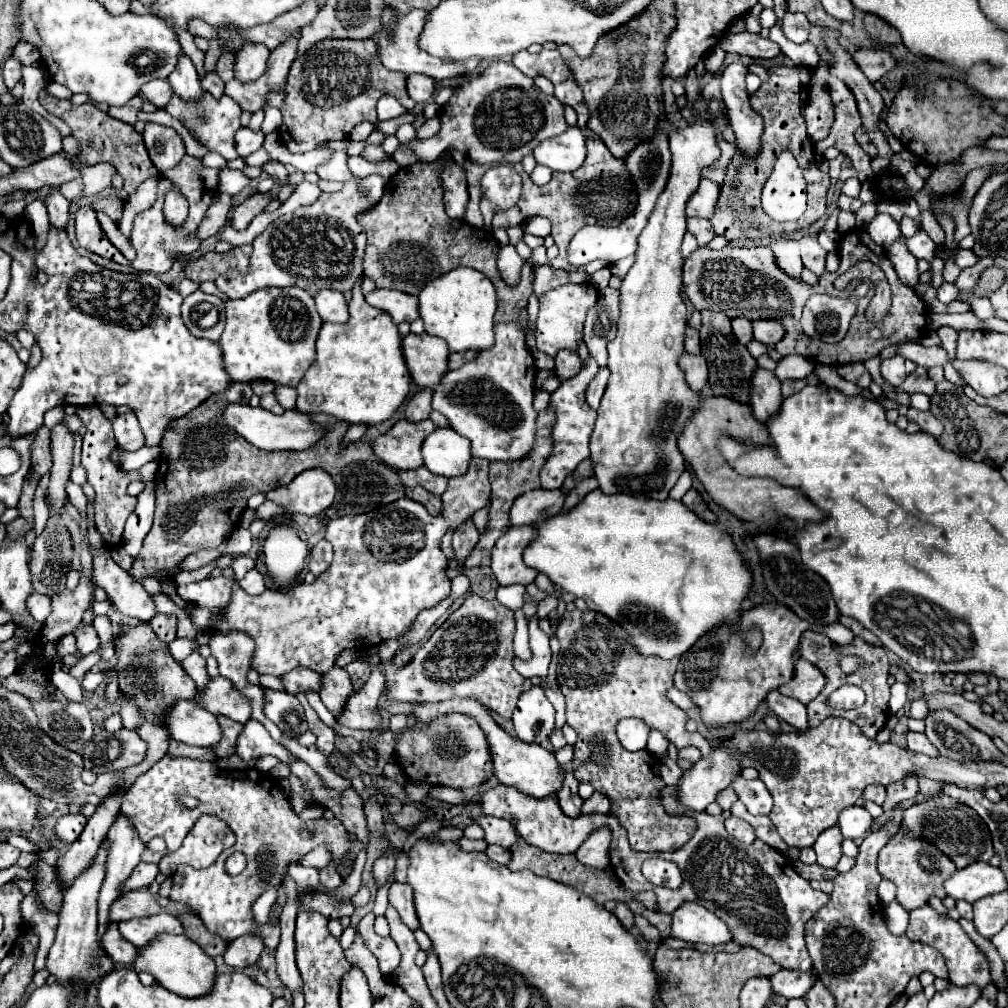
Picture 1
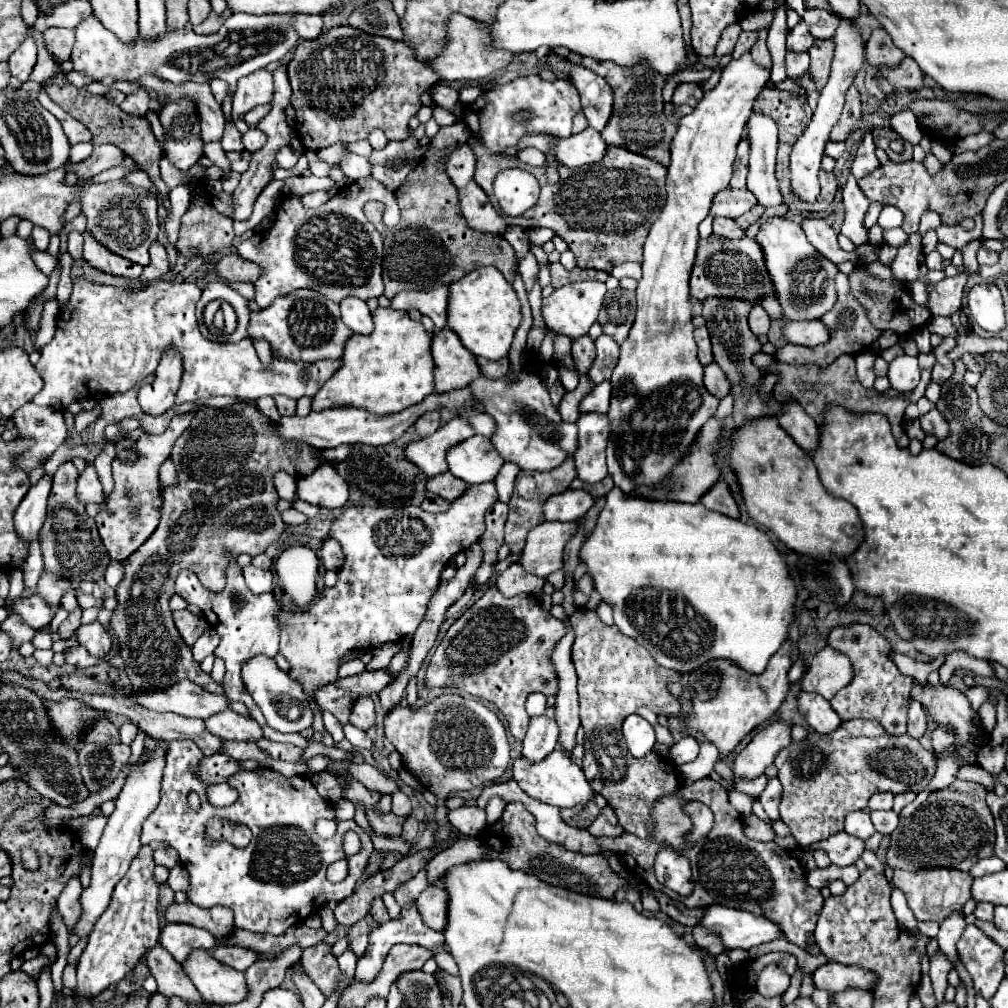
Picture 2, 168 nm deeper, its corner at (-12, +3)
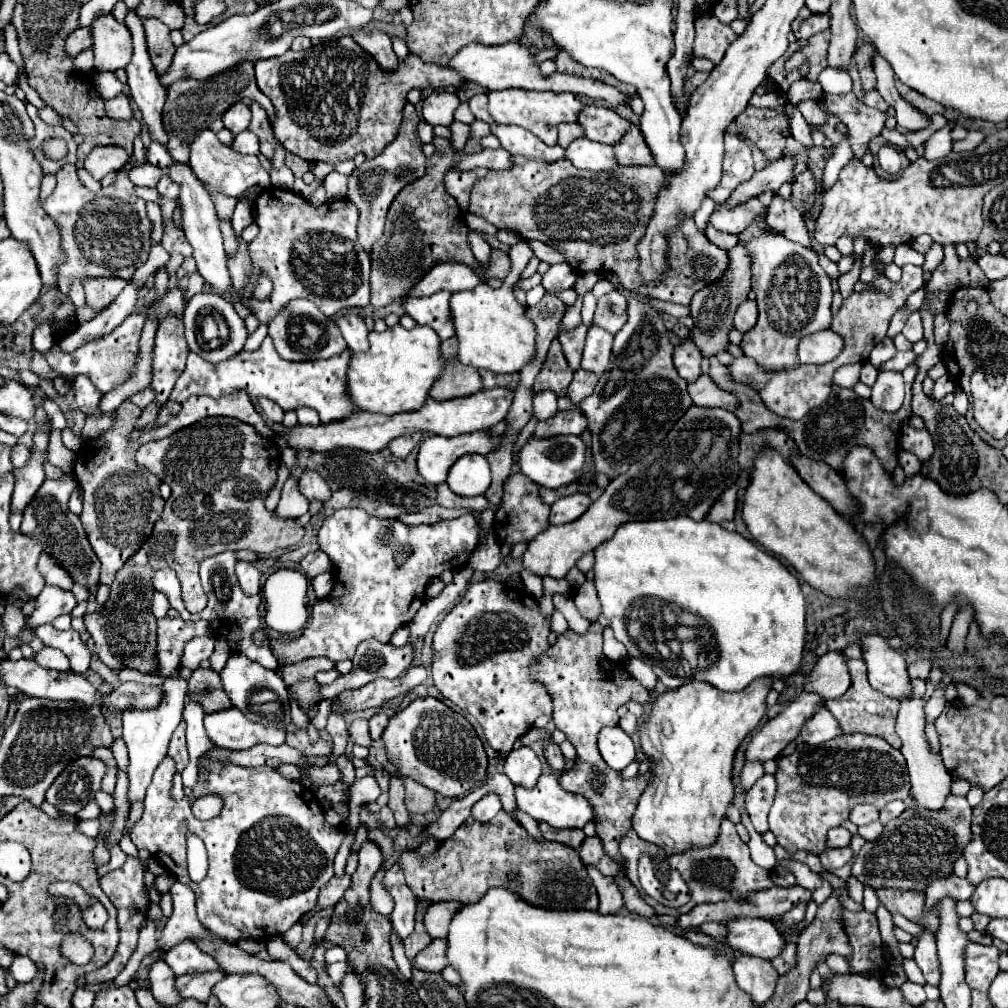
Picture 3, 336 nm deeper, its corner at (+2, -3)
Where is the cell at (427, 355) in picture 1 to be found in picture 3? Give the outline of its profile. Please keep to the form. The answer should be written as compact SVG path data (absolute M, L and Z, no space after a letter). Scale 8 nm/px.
M456 338L444 340L442 342L442 352L444 358L448 360L442 378L434 384L430 396L438 402L442 400L452 400L452 398L462 398L468 394L474 394L482 390L480 374L472 366L464 366L456 358Z

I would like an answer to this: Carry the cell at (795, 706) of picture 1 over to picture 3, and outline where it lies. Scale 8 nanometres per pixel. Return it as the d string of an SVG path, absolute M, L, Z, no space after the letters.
M820 708L802 728L802 740L806 744L822 744L828 742L836 736L840 736L840 724L836 722L836 718L828 712L828 708Z

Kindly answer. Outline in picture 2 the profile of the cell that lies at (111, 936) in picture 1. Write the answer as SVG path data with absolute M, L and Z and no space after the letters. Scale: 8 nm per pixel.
M156 944L154 948L148 948L144 954L144 960L152 972L152 976L158 982L158 992L164 996L180 996L190 1004L202 1006L206 1000L198 994L190 978L182 972L180 964L160 946Z

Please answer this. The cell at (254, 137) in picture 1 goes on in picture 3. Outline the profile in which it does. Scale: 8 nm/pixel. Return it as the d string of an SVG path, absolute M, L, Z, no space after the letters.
M244 130L234 138L234 150L240 154L258 154L258 146L258 138L250 130Z

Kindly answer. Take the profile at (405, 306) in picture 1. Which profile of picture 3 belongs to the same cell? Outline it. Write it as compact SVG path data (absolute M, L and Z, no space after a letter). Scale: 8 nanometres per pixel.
M436 292L426 298L406 298L404 308L418 324L432 326L442 340L448 340L454 336L452 312L448 310L450 296L450 292Z

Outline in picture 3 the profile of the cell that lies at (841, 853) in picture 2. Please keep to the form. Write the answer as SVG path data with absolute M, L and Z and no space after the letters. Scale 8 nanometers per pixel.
M850 846L848 848L828 848L820 854L820 860L822 860L822 866L826 870L830 870L830 868L840 868L840 866L848 864L852 860L852 856L854 856L854 852Z

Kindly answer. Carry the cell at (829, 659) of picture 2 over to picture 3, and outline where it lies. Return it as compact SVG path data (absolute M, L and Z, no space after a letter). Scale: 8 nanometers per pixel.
M840 652L824 654L804 684L804 690L816 692L826 700L840 698L848 688L850 688L850 672Z

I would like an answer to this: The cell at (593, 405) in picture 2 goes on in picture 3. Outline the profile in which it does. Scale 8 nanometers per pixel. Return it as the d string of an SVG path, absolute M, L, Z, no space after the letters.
M580 410L558 412L556 416L552 416L544 422L538 422L532 438L552 438L552 436L560 436L560 434L580 436L586 428L588 428L588 422Z

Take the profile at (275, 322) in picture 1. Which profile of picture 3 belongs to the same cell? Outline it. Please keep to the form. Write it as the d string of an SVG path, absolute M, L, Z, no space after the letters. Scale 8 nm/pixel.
M292 300L270 324L268 324L268 336L274 340L276 352L290 362L306 362L306 360L318 360L318 358L330 358L334 354L340 354L346 348L346 342L338 330L338 326L324 316L314 302L310 300Z

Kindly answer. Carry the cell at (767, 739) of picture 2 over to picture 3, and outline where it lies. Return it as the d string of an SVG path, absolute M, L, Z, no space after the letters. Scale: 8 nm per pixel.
M802 692L794 702L790 702L778 716L768 720L760 732L754 734L746 750L746 760L772 760L798 738L802 724L812 718L812 714L824 706L824 698L812 692Z

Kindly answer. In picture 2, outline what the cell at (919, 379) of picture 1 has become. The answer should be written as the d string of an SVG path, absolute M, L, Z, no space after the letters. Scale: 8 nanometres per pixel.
M842 354L838 360L834 360L834 364L826 366L826 368L818 368L818 366L812 366L812 364L804 364L804 366L792 366L792 364L782 364L782 362L776 362L772 366L768 366L764 372L778 372L780 374L780 380L778 384L774 386L774 398L778 402L784 402L788 396L796 398L806 414L810 414L816 424L822 422L822 414L826 410L828 404L842 404L854 412L880 412L884 414L890 424L892 424L892 434L894 438L898 440L900 446L908 446L908 436L906 432L902 430L902 418L905 416L905 409L908 406L908 402L916 402L918 398L924 396L924 390L926 386L930 384L930 370L934 366L934 354L924 354L924 356L918 356L920 360L920 370L922 370L922 378L920 378L920 384L914 392L908 392L908 394L900 394L900 392L894 392L892 388L888 388L886 392L876 392L876 390L866 390L858 378L856 378L856 366L854 366L854 356L852 354Z

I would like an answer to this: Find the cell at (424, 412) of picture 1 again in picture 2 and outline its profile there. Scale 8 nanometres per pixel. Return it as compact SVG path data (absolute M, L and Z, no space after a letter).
M440 410L426 412L424 416L420 416L420 418L416 420L414 426L416 426L416 430L418 430L420 436L430 436L430 434L434 434L434 432L438 430L438 426L440 426Z

